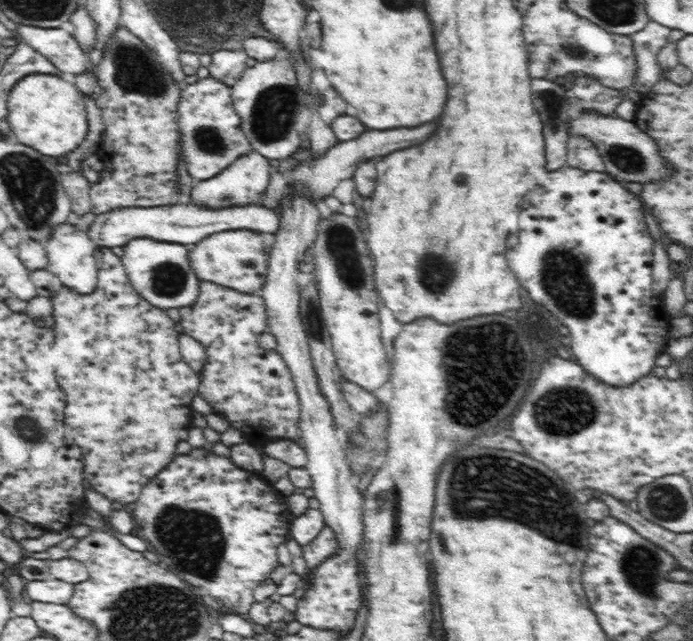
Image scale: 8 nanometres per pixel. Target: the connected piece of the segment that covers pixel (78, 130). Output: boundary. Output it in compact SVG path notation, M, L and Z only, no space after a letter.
M34 73L23 76L9 92L7 121L20 144L36 148L50 158L64 157L80 146L88 134L82 93L58 75Z

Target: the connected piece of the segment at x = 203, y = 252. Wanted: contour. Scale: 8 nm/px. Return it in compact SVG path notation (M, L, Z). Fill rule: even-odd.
M251 230L220 232L187 246L190 267L200 281L208 281L240 292L260 294L268 272L269 251L264 247L262 234Z

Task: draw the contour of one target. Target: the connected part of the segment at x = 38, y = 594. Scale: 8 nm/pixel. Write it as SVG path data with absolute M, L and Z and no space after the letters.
M60 579L33 580L25 584L28 598L35 602L64 604L72 600L74 584L64 582Z

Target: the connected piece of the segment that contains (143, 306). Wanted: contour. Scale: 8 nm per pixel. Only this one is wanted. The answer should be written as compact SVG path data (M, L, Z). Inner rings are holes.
M97 247L95 249L95 262L98 269L97 284L92 294L80 295L68 286L63 285L50 300L52 301L54 317L54 334L56 348L62 356L56 374L58 374L58 384L60 388L68 394L68 406L80 406L80 402L86 402L88 396L96 398L98 396L98 412L64 412L64 424L70 428L70 436L78 440L78 446L82 448L84 476L90 482L91 488L109 498L112 502L118 501L124 504L136 502L140 496L140 491L156 476L171 460L176 456L176 444L181 440L187 440L188 431L192 428L191 414L193 413L192 401L199 392L200 377L196 374L189 364L183 361L179 351L179 332L176 332L175 322L168 317L166 310L152 306L144 300L133 289L127 277L121 258L112 254L110 247Z

